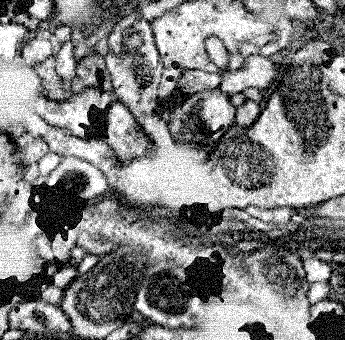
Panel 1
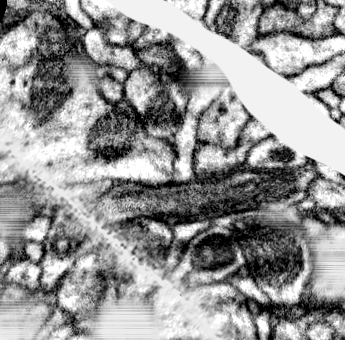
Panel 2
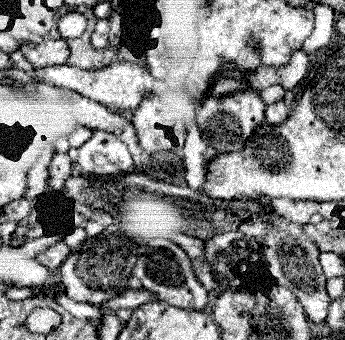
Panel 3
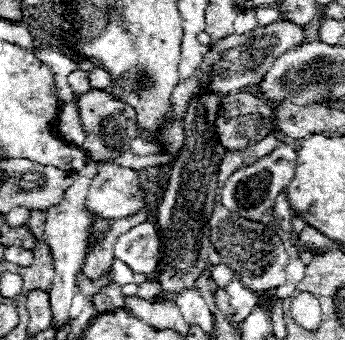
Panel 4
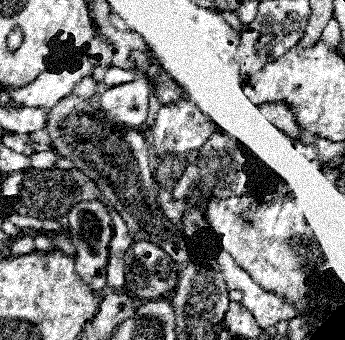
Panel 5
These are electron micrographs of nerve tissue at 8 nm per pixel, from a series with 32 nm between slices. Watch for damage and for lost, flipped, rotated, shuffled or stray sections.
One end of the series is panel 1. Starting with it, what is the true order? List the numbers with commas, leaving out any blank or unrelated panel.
1, 2, 3, 4, 5

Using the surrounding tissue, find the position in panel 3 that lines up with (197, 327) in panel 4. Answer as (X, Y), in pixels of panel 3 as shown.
(26, 211)

